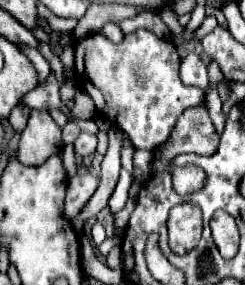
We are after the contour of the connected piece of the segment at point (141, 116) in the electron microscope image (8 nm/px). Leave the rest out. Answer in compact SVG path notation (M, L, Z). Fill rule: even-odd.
M140 28L132 34L126 34L126 40L120 44L114 44L100 32L90 34L74 42L74 52L76 52L76 70L78 70L80 88L84 88L92 96L100 118L108 120L112 126L126 132L136 150L154 150L156 146L166 142L168 134L172 132L172 126L176 124L178 114L204 100L202 90L184 86L180 82L178 68L180 68L182 58L180 58L178 48L170 44L168 40L158 38L150 30Z

